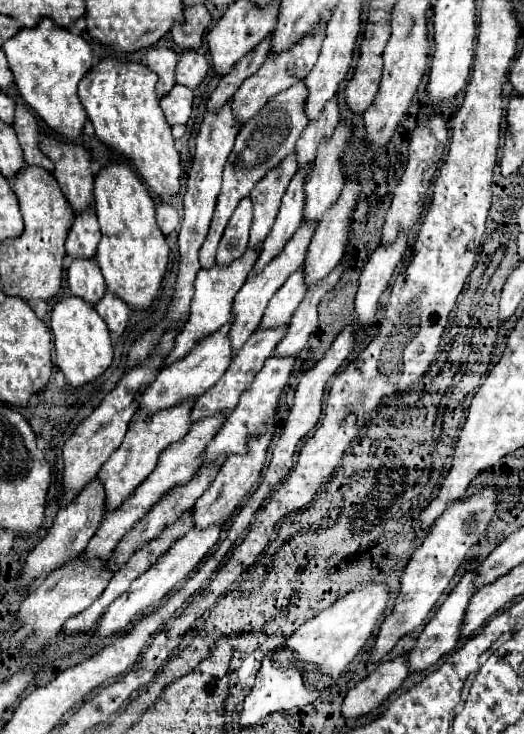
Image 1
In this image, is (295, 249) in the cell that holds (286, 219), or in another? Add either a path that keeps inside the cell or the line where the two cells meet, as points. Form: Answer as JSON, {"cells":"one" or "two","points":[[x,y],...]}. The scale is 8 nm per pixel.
{"cells":"two","points":[[250,276],[260,273],[265,268],[265,265],[281,252],[281,249],[297,232],[297,229],[299,229],[305,219]]}

